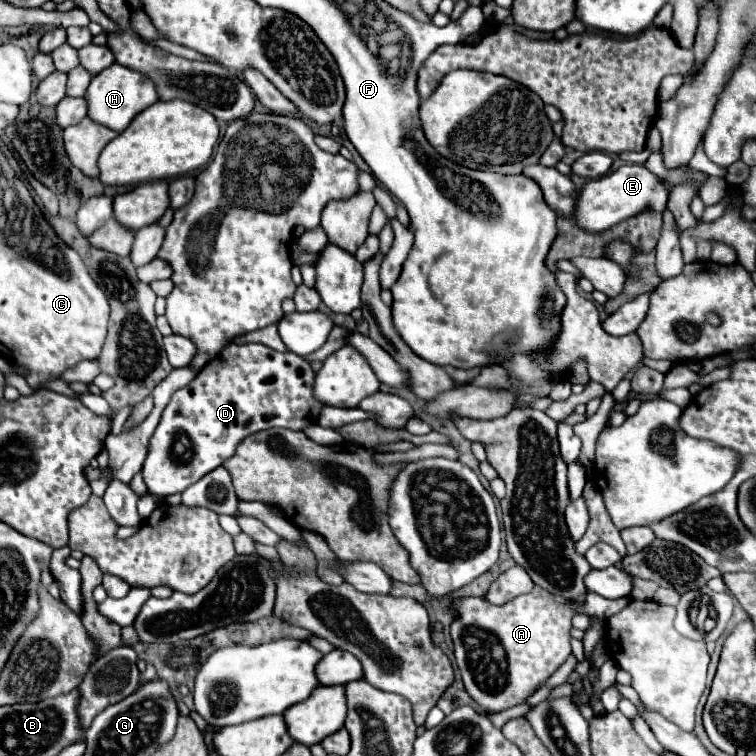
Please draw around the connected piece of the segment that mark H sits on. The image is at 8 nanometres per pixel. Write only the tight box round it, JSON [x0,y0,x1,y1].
[85,64,157,132]

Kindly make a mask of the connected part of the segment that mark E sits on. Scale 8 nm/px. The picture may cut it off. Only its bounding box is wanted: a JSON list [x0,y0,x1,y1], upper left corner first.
[575,164,669,232]

